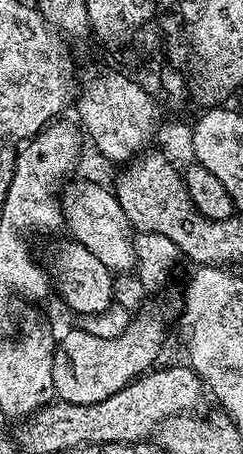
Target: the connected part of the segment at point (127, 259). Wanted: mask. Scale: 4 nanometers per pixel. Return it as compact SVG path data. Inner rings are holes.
M71 180L66 190L61 190L62 220L65 228L70 228L69 236L80 242L104 267L122 275L135 268L134 239L128 219L120 207L117 197L109 188L94 181ZM130 269L130 270L128 270Z

